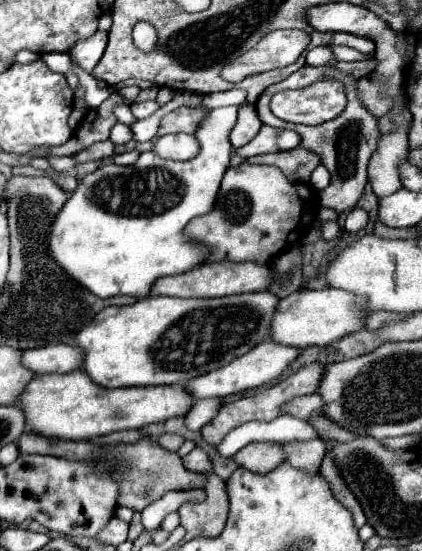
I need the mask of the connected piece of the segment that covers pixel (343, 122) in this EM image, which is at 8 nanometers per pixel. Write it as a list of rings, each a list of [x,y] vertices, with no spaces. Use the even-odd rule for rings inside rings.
[[[319,66],[319,78],[323,78],[323,76],[331,76],[331,78],[337,78],[339,82],[343,82],[343,86],[347,90],[347,100],[349,100],[347,108],[337,118],[333,118],[325,124],[301,126],[301,124],[287,124],[283,120],[275,118],[275,114],[271,114],[269,106],[271,96],[269,94],[263,94],[261,102],[257,102],[255,108],[257,108],[257,114],[259,114],[263,124],[297,132],[301,136],[301,148],[305,148],[309,152],[315,152],[321,158],[321,164],[331,174],[331,182],[325,190],[319,192],[319,204],[325,206],[325,208],[335,210],[337,214],[343,214],[343,212],[349,212],[351,208],[355,208],[355,204],[359,202],[359,198],[363,194],[363,188],[367,184],[367,164],[369,164],[369,158],[379,144],[381,132],[379,132],[379,126],[377,126],[377,118],[363,106],[363,102],[357,94],[357,78],[353,74],[341,72],[333,66]]]

